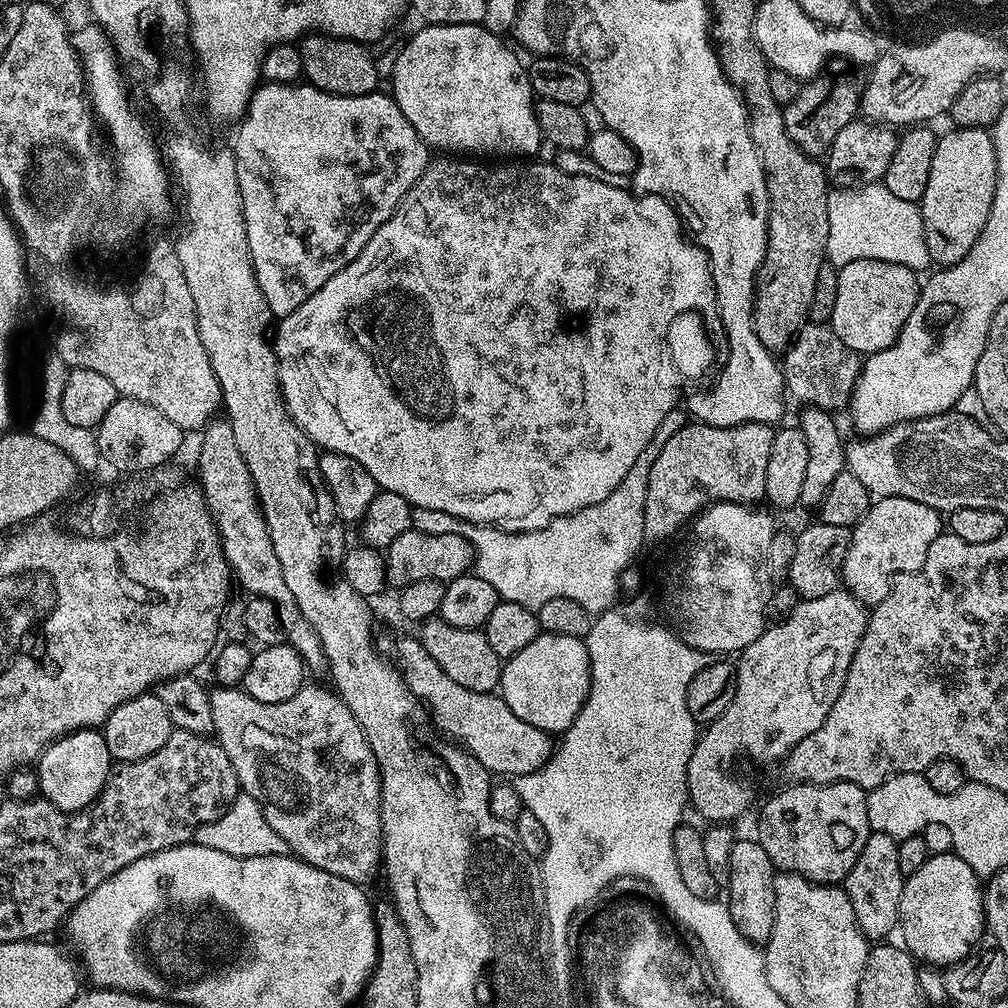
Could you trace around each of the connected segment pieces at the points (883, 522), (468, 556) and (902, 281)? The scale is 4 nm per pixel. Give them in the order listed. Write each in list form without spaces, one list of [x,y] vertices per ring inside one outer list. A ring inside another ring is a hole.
[[[881,496],[851,529],[852,541],[844,559],[842,584],[865,606],[881,604],[893,579],[901,572],[919,572],[934,538],[942,535],[942,516],[922,502],[901,496]]]
[[[411,527],[407,532],[398,534],[398,538],[394,538],[394,542],[390,542],[390,546],[384,552],[387,587],[393,590],[410,586],[410,582],[422,582],[422,578],[434,578],[447,582],[465,575],[473,564],[472,543],[465,536],[459,536],[456,532],[430,534],[419,532],[416,528]]]
[[[855,260],[843,265],[838,271],[838,299],[834,301],[834,314],[830,321],[832,332],[851,352],[871,354],[886,350],[898,338],[906,318],[910,318],[914,310],[921,290],[918,280],[916,284],[916,276],[913,269],[881,260]]]

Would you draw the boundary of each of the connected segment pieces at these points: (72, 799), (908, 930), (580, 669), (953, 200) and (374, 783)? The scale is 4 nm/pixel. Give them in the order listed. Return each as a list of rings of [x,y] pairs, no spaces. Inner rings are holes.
[[[83,728],[71,732],[69,736],[49,744],[47,750],[40,755],[40,796],[64,812],[80,812],[83,808],[89,808],[98,798],[113,767],[114,761],[106,746],[103,731]]]
[[[955,851],[929,855],[928,861],[918,866],[918,870],[914,870],[914,874],[907,876],[904,881],[899,923],[902,928],[904,924],[903,943],[917,961],[928,966],[951,966],[958,963],[981,943],[980,935],[985,935],[986,932],[981,877]]]
[[[544,632],[534,638],[534,642],[526,646],[526,650],[518,650],[518,654],[503,661],[498,692],[504,697],[506,706],[510,706],[510,710],[514,710],[518,718],[522,718],[522,722],[530,722],[530,726],[538,726],[538,730],[549,734],[562,734],[572,725],[574,718],[578,718],[591,689],[592,660],[588,656],[587,643],[579,636]]]
[[[953,127],[936,141],[926,194],[918,202],[924,220],[924,237],[933,265],[956,264],[978,242],[988,221],[996,193],[996,147],[987,127]]]
[[[312,682],[305,683],[294,698],[286,698],[286,702],[258,702],[258,698],[250,698],[250,694],[244,692],[240,686],[216,686],[210,692],[210,710],[214,714],[214,726],[212,732],[215,739],[226,750],[234,770],[238,774],[241,789],[260,803],[265,818],[270,826],[276,830],[280,838],[288,843],[288,851],[291,855],[299,856],[310,866],[318,870],[326,870],[330,874],[338,874],[338,878],[346,878],[350,882],[361,886],[368,883],[376,876],[376,871],[382,868],[382,849],[384,846],[384,821],[380,818],[380,763],[376,761],[374,750],[370,750],[366,734],[362,726],[354,718],[354,714],[343,700],[331,687],[319,688]]]

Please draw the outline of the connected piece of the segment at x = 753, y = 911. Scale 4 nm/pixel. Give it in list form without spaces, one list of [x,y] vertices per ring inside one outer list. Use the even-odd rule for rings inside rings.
[[[737,839],[730,850],[730,862],[728,863],[728,879],[726,887],[732,891],[730,907],[732,917],[736,919],[736,925],[740,927],[740,933],[747,936],[753,942],[767,941],[768,935],[774,926],[774,906],[776,895],[774,894],[774,882],[778,875],[771,858],[760,845],[759,839]]]

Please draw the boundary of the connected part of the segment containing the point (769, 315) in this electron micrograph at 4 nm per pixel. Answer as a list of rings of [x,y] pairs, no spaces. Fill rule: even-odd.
[[[765,102],[761,106],[760,124],[751,125],[751,136],[751,143],[768,178],[769,205],[768,245],[764,264],[756,278],[750,323],[769,354],[783,354],[808,320],[814,282],[818,282],[818,270],[826,262],[830,234],[830,180],[825,165],[808,156],[788,138],[783,115],[771,103]]]

